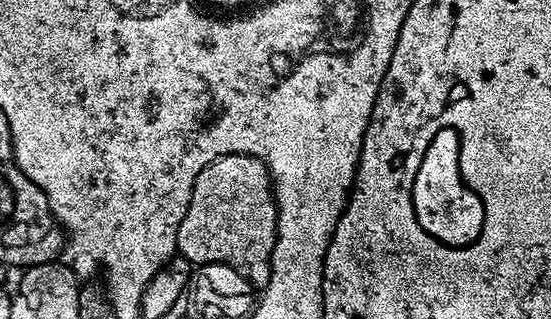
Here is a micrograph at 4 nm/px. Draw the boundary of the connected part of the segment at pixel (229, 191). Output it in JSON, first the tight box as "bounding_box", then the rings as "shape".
{"bounding_box":[177,157,279,284],"shape":[[[226,157],[201,174],[197,181],[192,206],[188,216],[177,228],[177,250],[190,264],[217,262],[229,266],[230,269],[251,278],[252,282],[264,284],[265,279],[273,275],[272,247],[279,238],[274,224],[277,202],[273,192],[272,177],[269,169],[258,157]]]}

